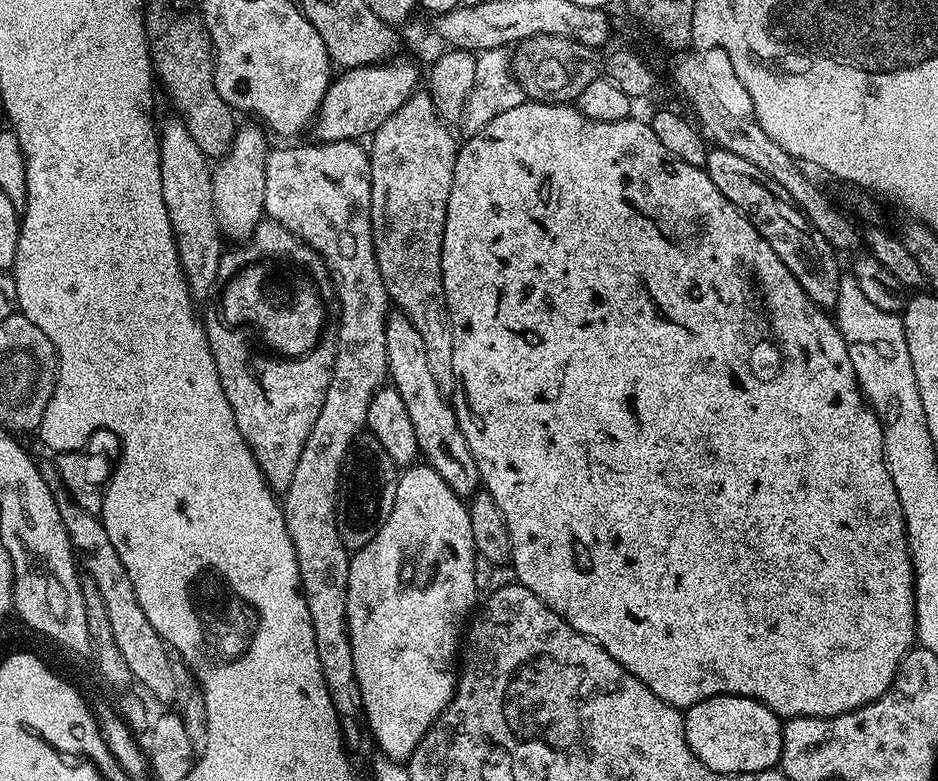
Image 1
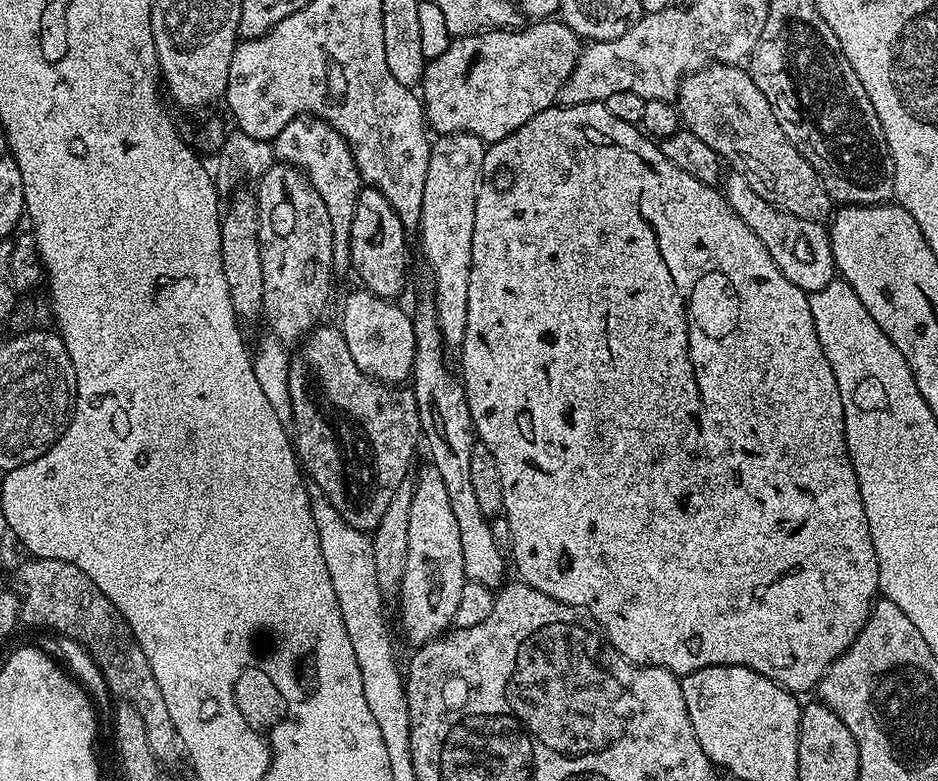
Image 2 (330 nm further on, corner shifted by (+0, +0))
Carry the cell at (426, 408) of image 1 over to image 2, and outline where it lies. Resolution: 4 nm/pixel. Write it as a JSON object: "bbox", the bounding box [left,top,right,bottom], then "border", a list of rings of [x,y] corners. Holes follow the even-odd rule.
{"bbox":[350,186,410,300],"border":[[[371,186],[361,187],[358,206],[354,206],[354,223],[350,225],[350,258],[351,271],[356,272],[367,292],[378,294],[383,300],[397,299],[408,280],[408,240],[410,236],[402,226],[402,218],[386,202],[386,194]]]}

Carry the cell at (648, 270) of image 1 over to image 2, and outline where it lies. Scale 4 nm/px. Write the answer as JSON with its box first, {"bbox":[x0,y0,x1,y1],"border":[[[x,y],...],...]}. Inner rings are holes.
{"bbox":[458,102,880,694],"border":[[[593,102],[593,103],[591,103],[591,104],[569,104],[569,105],[567,105],[567,106],[553,106],[553,107],[550,107],[550,108],[547,108],[547,109],[546,109],[546,110],[542,110],[542,111],[541,111],[541,112],[540,112],[540,113],[538,113],[538,114],[537,114],[537,116],[535,116],[535,117],[534,117],[534,118],[530,118],[530,122],[526,122],[526,123],[525,123],[525,124],[523,124],[523,125],[522,125],[522,126],[518,126],[518,130],[514,130],[514,134],[510,134],[510,135],[509,135],[509,136],[507,136],[507,137],[506,137],[506,138],[502,138],[502,139],[501,139],[501,140],[500,140],[500,141],[499,141],[499,142],[498,142],[498,143],[497,143],[497,144],[489,144],[489,145],[487,145],[487,148],[486,148],[486,151],[485,151],[485,153],[484,153],[484,171],[483,171],[483,173],[482,173],[482,175],[481,175],[481,178],[480,178],[480,191],[479,191],[479,192],[477,192],[477,193],[476,193],[476,209],[475,209],[475,210],[474,210],[474,242],[473,242],[473,243],[472,243],[472,265],[470,265],[470,298],[469,298],[469,299],[468,299],[468,301],[467,301],[467,302],[466,302],[466,334],[465,334],[465,335],[464,335],[464,340],[463,340],[463,341],[462,341],[462,342],[461,342],[461,344],[460,344],[460,345],[459,345],[459,346],[458,346],[458,352],[460,352],[460,368],[459,368],[459,367],[458,367],[458,372],[459,372],[459,375],[460,375],[460,376],[461,376],[461,377],[462,377],[462,387],[463,387],[463,390],[464,390],[464,397],[466,397],[466,399],[468,399],[468,409],[469,409],[469,410],[470,410],[470,414],[471,414],[471,415],[472,415],[472,426],[473,426],[473,429],[474,429],[474,432],[475,432],[475,435],[476,435],[476,436],[477,436],[477,437],[478,437],[478,440],[479,440],[479,443],[482,443],[482,444],[485,444],[485,446],[487,446],[487,448],[488,448],[488,449],[489,449],[489,450],[490,450],[490,454],[494,454],[494,462],[498,462],[498,474],[502,474],[502,498],[503,498],[503,499],[504,499],[504,510],[503,510],[503,513],[502,513],[502,516],[503,516],[503,519],[505,519],[505,518],[506,518],[506,519],[508,519],[508,532],[509,532],[509,534],[510,534],[510,535],[512,535],[512,556],[513,556],[513,558],[514,558],[514,559],[516,559],[516,568],[517,568],[517,570],[518,570],[518,571],[520,571],[520,576],[519,576],[519,579],[520,579],[520,580],[521,580],[521,581],[523,581],[523,583],[525,583],[525,584],[529,584],[529,585],[530,585],[530,586],[534,586],[534,587],[535,587],[535,588],[537,588],[537,589],[538,589],[538,590],[542,590],[542,594],[546,594],[546,595],[547,595],[547,596],[549,596],[549,597],[550,597],[550,598],[554,598],[554,599],[555,599],[555,600],[557,600],[557,601],[558,601],[558,602],[562,602],[562,603],[563,603],[563,604],[568,604],[568,605],[570,605],[570,607],[571,607],[571,608],[574,608],[574,609],[577,609],[577,610],[583,610],[583,611],[584,611],[584,612],[585,612],[585,613],[587,613],[587,615],[588,615],[588,616],[589,616],[589,617],[591,617],[591,619],[592,619],[592,620],[593,620],[593,621],[595,621],[595,623],[596,623],[596,624],[597,624],[597,625],[599,625],[599,627],[600,627],[600,628],[601,628],[601,629],[602,629],[602,632],[603,632],[603,635],[604,635],[604,636],[605,636],[605,637],[606,637],[606,639],[607,639],[607,641],[608,641],[608,643],[609,643],[609,644],[611,644],[611,645],[612,645],[612,647],[613,647],[613,648],[615,648],[615,649],[616,649],[616,651],[617,651],[617,652],[619,652],[619,653],[620,653],[620,655],[621,655],[621,656],[623,656],[623,657],[624,657],[624,659],[625,659],[625,660],[630,660],[630,661],[632,661],[632,663],[633,663],[633,664],[638,664],[638,665],[641,665],[641,666],[651,666],[651,667],[653,667],[653,668],[665,668],[665,669],[666,669],[666,670],[670,670],[670,671],[671,671],[671,672],[675,672],[675,673],[676,673],[676,675],[677,675],[677,676],[679,676],[679,677],[681,677],[681,678],[683,678],[683,677],[686,677],[686,676],[688,676],[688,675],[690,675],[690,674],[691,674],[691,673],[692,673],[692,672],[697,672],[697,671],[698,671],[698,670],[702,670],[702,669],[703,669],[703,668],[709,668],[709,667],[710,667],[710,666],[718,666],[718,665],[719,665],[719,664],[741,664],[741,666],[742,666],[742,667],[744,667],[744,668],[749,668],[749,669],[750,669],[750,670],[754,670],[754,671],[755,671],[755,672],[757,672],[757,673],[758,673],[758,674],[762,674],[762,675],[763,675],[763,676],[764,676],[764,678],[765,678],[765,680],[774,680],[774,681],[776,681],[776,683],[777,683],[777,684],[780,684],[780,685],[782,685],[782,687],[783,687],[783,688],[787,688],[787,689],[788,689],[788,691],[789,691],[789,692],[791,692],[791,693],[793,693],[793,694],[801,694],[801,693],[800,693],[800,692],[808,692],[808,691],[810,691],[810,690],[811,690],[811,688],[812,688],[812,691],[813,691],[813,689],[815,689],[815,688],[816,688],[816,687],[817,687],[817,685],[819,685],[819,683],[820,683],[820,679],[821,679],[821,678],[823,678],[823,677],[824,677],[824,674],[825,674],[825,672],[827,672],[827,671],[828,671],[828,667],[829,667],[829,666],[830,666],[830,665],[832,665],[832,663],[834,663],[834,662],[835,662],[835,660],[836,660],[836,659],[837,659],[837,658],[839,658],[839,656],[840,656],[840,655],[841,655],[841,654],[842,654],[842,653],[843,653],[843,652],[844,652],[844,651],[846,651],[846,650],[847,650],[847,648],[849,648],[849,646],[851,646],[851,645],[852,645],[852,643],[854,643],[854,642],[855,642],[855,640],[856,640],[856,639],[857,639],[857,638],[858,638],[858,634],[859,634],[859,633],[860,633],[860,632],[861,632],[861,630],[862,630],[862,629],[863,629],[863,628],[864,628],[864,627],[865,627],[865,626],[866,626],[866,622],[867,622],[867,621],[868,621],[868,618],[869,618],[869,616],[871,616],[871,615],[872,615],[872,606],[873,606],[873,603],[874,603],[874,601],[875,601],[875,600],[876,600],[876,599],[877,599],[877,596],[878,596],[878,593],[879,593],[879,591],[880,591],[880,583],[879,583],[879,582],[878,582],[878,558],[877,558],[877,557],[876,557],[876,555],[875,555],[875,554],[874,554],[874,542],[873,542],[873,541],[872,541],[872,539],[871,539],[871,538],[870,538],[870,526],[869,526],[869,525],[868,525],[868,523],[867,523],[867,522],[866,522],[866,510],[865,510],[865,509],[864,509],[864,507],[863,507],[863,506],[862,506],[862,494],[861,494],[861,493],[860,493],[860,491],[859,491],[859,490],[858,490],[858,478],[857,478],[857,477],[856,477],[856,475],[855,475],[855,474],[854,474],[854,466],[853,466],[853,465],[852,465],[852,463],[851,463],[851,462],[850,462],[850,458],[849,458],[849,457],[848,457],[848,447],[847,447],[847,446],[846,446],[846,438],[845,438],[845,437],[844,437],[844,411],[843,411],[843,410],[842,410],[842,394],[838,394],[838,382],[834,382],[834,370],[830,370],[830,362],[826,362],[826,354],[825,354],[825,353],[824,353],[824,351],[823,351],[823,350],[822,350],[822,342],[818,342],[818,330],[817,330],[817,329],[816,329],[816,327],[815,327],[815,326],[814,326],[814,314],[810,314],[810,302],[809,302],[809,301],[808,301],[808,298],[809,298],[809,293],[807,293],[807,292],[804,292],[804,291],[802,291],[802,289],[801,289],[801,288],[799,288],[799,287],[798,287],[798,286],[794,286],[794,285],[793,285],[793,284],[792,284],[792,283],[791,283],[791,282],[790,282],[790,278],[786,278],[786,274],[782,274],[782,270],[778,270],[778,266],[777,266],[777,265],[776,265],[776,263],[775,263],[775,262],[774,262],[774,258],[770,258],[770,254],[769,254],[769,253],[768,253],[768,251],[767,251],[767,250],[766,250],[766,246],[762,246],[762,242],[761,242],[761,241],[760,241],[760,239],[759,239],[759,238],[758,238],[758,234],[754,234],[754,230],[750,230],[750,226],[746,226],[746,222],[742,222],[742,218],[738,218],[738,214],[737,214],[737,213],[736,213],[736,212],[734,212],[734,211],[732,211],[732,208],[731,208],[731,206],[729,206],[729,204],[728,204],[728,201],[727,201],[727,200],[725,200],[725,198],[724,198],[724,194],[723,194],[723,191],[721,191],[721,189],[720,189],[720,188],[719,188],[719,187],[716,187],[716,186],[713,186],[713,185],[710,185],[710,184],[703,184],[703,183],[702,183],[702,182],[698,182],[698,178],[690,178],[690,174],[686,174],[686,170],[678,170],[678,166],[674,166],[674,162],[670,162],[670,158],[666,158],[666,154],[662,154],[662,150],[661,150],[661,149],[660,149],[660,148],[659,148],[659,145],[658,145],[658,144],[657,144],[657,141],[656,141],[656,140],[655,140],[655,139],[652,139],[652,138],[649,138],[649,137],[648,137],[648,136],[647,136],[647,135],[645,135],[645,133],[644,133],[644,132],[643,132],[643,131],[641,131],[641,129],[640,129],[640,128],[639,128],[639,127],[637,127],[637,125],[635,125],[635,124],[631,124],[631,123],[630,123],[630,122],[622,122],[622,121],[620,121],[620,119],[619,119],[619,118],[614,118],[614,114],[610,114],[610,110],[606,110],[606,106],[605,106],[605,105],[604,105],[604,104],[603,104],[603,102]],[[672,540],[673,540],[673,542],[674,542],[674,543],[676,543],[676,544],[677,544],[677,546],[678,546],[678,547],[680,547],[680,549],[678,549],[678,550],[677,550],[677,552],[676,552],[676,560],[675,560],[675,558],[674,558],[674,557],[672,557],[672,556],[668,556],[668,547],[670,547],[670,546],[671,546],[671,544],[672,544]],[[688,540],[696,540],[696,544],[697,544],[697,546],[698,546],[698,547],[700,547],[700,548],[704,548],[704,552],[687,552],[687,550],[686,550],[686,549],[684,549],[684,547],[686,547],[686,546],[687,546],[687,544],[688,544]]]}

